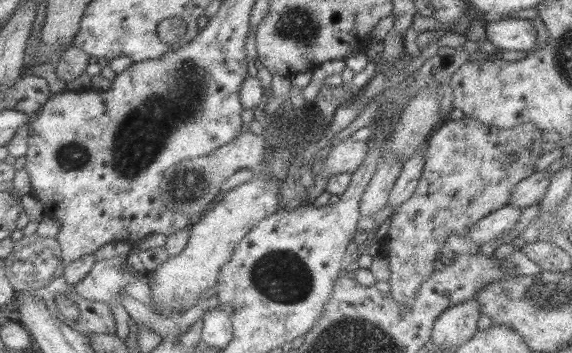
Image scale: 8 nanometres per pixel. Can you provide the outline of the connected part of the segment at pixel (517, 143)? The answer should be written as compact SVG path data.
M463 116L458 120L445 119L443 123L437 130L430 133L429 140L427 141L427 152L425 156L425 164L423 165L423 171L421 177L418 179L418 185L415 186L413 193L405 200L402 204L398 205L398 208L393 211L390 215L389 230L387 235L378 239L379 249L376 251L377 258L381 257L386 259L388 263L388 269L390 271L389 279L386 281L389 285L388 295L395 301L396 304L406 304L411 303L419 291L420 285L433 273L433 261L437 258L437 251L446 245L447 237L451 233L465 237L470 230L472 225L475 225L482 217L485 217L488 213L503 207L508 201L508 197L512 194L513 188L516 183L519 183L522 179L529 177L533 172L535 172L535 164L539 157L541 157L544 152L541 151L541 146L543 145L543 139L541 138L541 130L534 126L534 123L519 123L519 125L510 128L498 128L492 126L491 124L481 123L470 117Z

